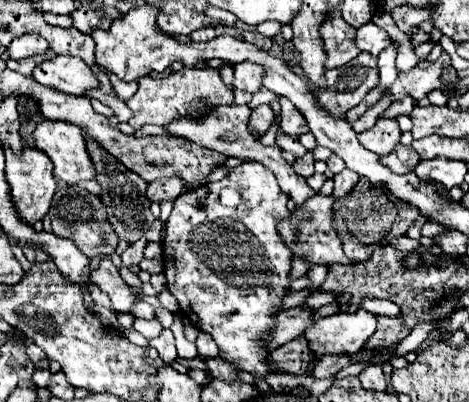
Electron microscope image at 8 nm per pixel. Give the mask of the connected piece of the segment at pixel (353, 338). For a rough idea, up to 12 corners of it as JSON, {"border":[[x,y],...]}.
{"border":[[359,308],[317,320],[305,338],[317,356],[355,354],[377,316]]}

